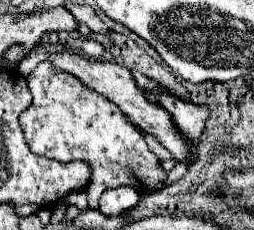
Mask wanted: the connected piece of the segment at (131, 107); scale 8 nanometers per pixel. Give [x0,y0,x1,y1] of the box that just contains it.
[17,46,197,164]

